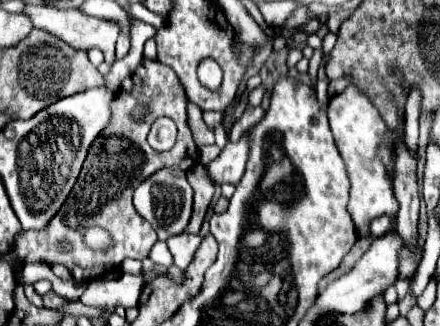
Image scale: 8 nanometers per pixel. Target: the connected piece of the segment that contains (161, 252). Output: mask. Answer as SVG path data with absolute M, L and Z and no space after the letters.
M156 241L156 243L154 243L154 247L152 247L152 251L150 251L148 257L150 257L154 263L164 265L164 267L168 267L168 265L172 263L172 259L170 259L170 251L168 251L166 243L162 243L162 241Z

